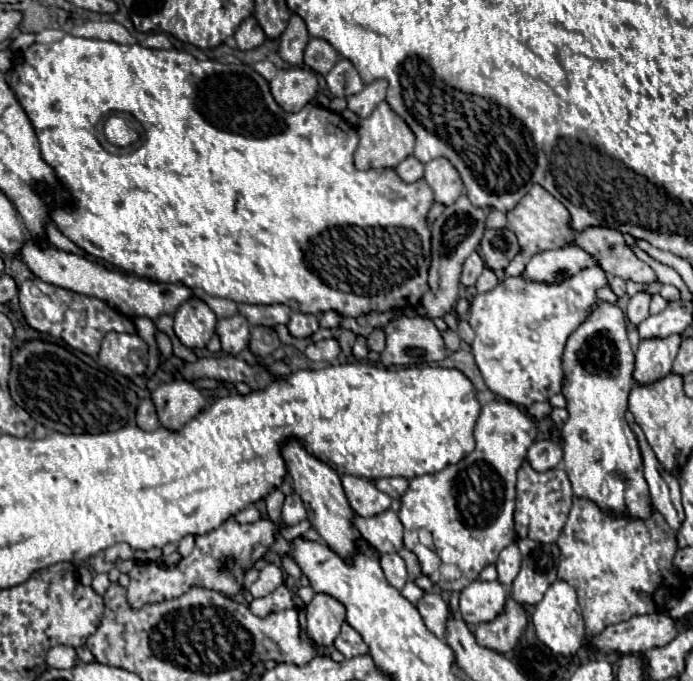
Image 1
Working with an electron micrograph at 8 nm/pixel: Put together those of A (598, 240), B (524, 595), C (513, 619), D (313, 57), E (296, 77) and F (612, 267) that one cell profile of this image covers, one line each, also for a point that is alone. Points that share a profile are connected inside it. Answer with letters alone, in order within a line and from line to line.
A F
B
C
D
E

